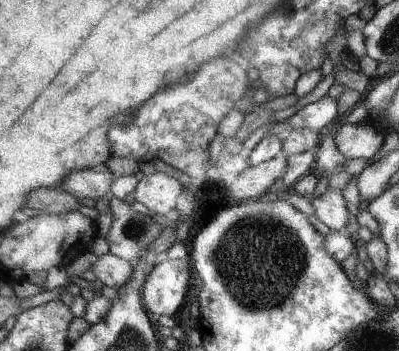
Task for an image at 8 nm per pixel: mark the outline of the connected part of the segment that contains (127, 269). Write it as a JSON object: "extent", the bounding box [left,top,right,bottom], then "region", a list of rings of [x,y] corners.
{"extent":[91,252,134,290],"region":[[[112,252],[99,257],[98,261],[91,266],[97,279],[109,287],[119,290],[129,283],[134,276],[134,264],[129,260],[119,258]]]}

